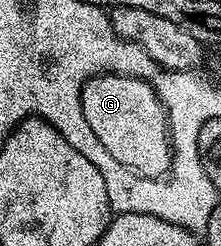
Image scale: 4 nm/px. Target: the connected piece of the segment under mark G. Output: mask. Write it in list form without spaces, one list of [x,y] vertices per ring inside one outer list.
[[[120,74],[89,78],[82,86],[81,108],[92,132],[120,164],[144,178],[165,177],[172,164],[169,121],[149,82]]]

